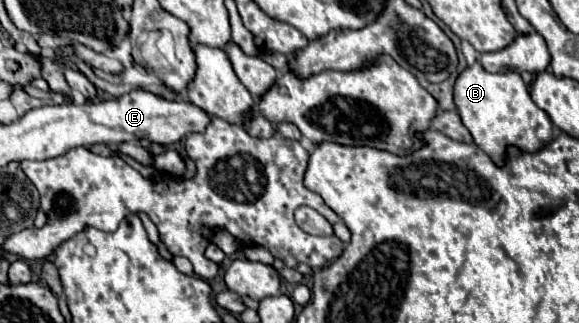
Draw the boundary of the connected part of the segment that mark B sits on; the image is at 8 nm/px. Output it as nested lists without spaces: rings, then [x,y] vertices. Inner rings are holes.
[[[475,61],[457,77],[453,99],[463,125],[473,135],[473,141],[489,153],[497,165],[505,163],[505,149],[509,145],[517,145],[523,151],[537,151],[553,137],[553,123],[549,115],[533,103],[529,89],[517,71],[493,75],[485,71],[479,61]]]

